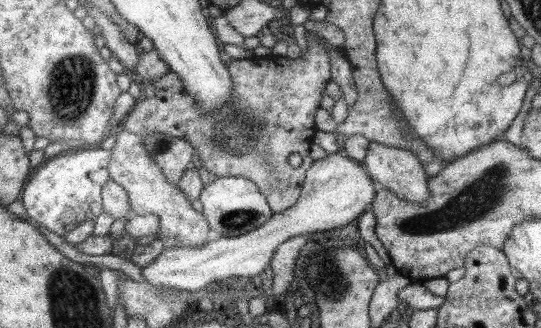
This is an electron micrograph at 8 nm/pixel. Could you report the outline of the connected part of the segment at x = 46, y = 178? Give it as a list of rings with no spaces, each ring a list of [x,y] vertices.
[[[72,149],[52,157],[44,166],[34,169],[19,199],[29,219],[61,238],[68,231],[79,227],[80,223],[95,219],[102,211],[104,182],[111,178],[107,169],[110,157],[112,155],[108,149]]]

